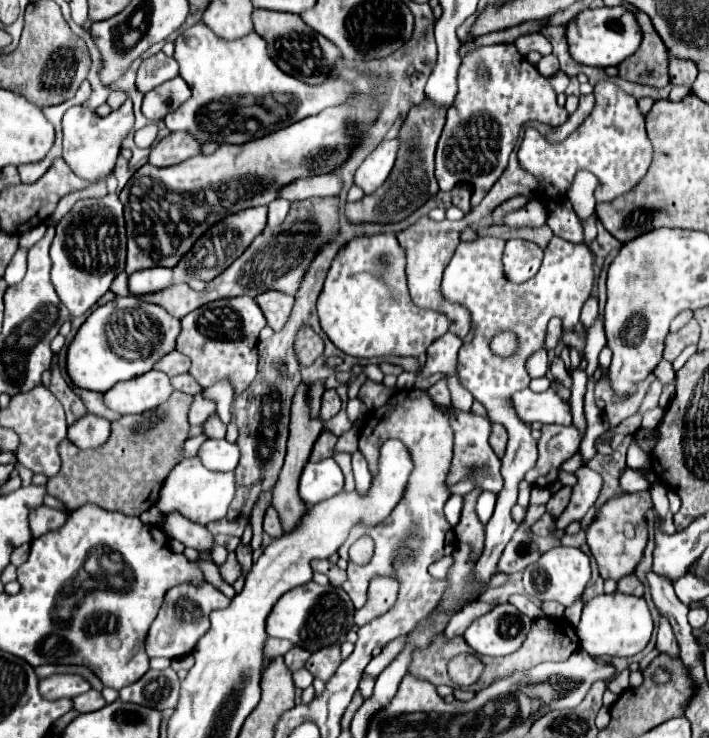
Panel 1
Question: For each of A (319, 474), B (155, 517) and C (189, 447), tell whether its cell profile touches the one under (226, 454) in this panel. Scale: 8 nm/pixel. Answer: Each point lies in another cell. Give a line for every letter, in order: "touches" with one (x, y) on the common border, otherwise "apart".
A: apart
B: apart
C: touches (200, 445)

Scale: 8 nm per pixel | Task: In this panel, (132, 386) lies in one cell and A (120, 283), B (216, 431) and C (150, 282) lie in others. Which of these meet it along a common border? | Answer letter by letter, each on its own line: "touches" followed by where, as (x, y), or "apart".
A: apart
B: apart
C: apart

